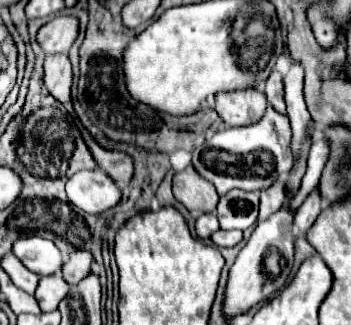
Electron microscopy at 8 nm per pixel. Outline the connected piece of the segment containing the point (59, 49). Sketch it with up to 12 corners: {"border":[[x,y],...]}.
{"border":[[56,16],[38,30],[46,54],[66,54],[76,36],[74,16]]}

